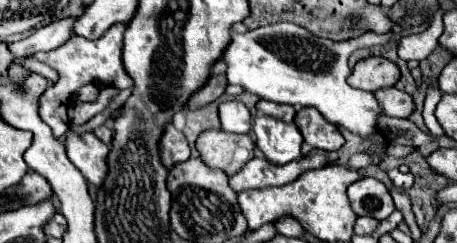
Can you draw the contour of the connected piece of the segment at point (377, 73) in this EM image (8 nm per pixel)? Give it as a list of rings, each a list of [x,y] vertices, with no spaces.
[[[364,58],[360,60],[348,82],[354,88],[362,88],[362,90],[380,90],[380,88],[390,88],[400,80],[400,70],[394,62],[386,60],[386,58]]]

